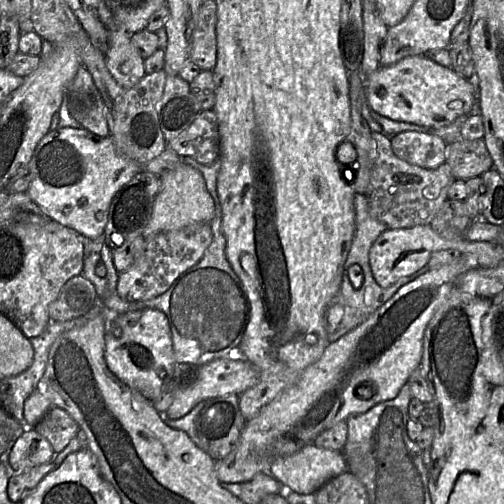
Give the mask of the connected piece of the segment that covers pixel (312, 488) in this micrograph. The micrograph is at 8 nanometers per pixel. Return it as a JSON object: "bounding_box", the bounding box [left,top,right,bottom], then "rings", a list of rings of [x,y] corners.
{"bounding_box":[269,443,347,494],"rings":[[[310,443],[291,456],[276,458],[269,474],[292,492],[315,494],[330,479],[347,471],[343,452]]]}

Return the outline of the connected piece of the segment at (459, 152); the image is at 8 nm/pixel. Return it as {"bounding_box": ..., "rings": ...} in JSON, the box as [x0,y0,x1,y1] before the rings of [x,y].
{"bounding_box":[446,138,494,180],"rings":[[[483,138],[457,140],[447,145],[446,162],[456,180],[482,176],[494,168],[492,157]]]}

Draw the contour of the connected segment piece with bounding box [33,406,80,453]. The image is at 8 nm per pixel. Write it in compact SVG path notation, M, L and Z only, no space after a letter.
M52 406L33 428L50 442L55 453L62 451L80 429L73 417L57 406Z

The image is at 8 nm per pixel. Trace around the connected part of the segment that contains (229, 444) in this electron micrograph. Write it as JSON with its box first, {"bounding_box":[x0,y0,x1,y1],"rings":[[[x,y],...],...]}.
{"bounding_box":[165,394,247,461],"rings":[[[228,394],[204,400],[198,403],[185,416],[176,419],[167,419],[165,422],[172,428],[184,431],[215,461],[221,461],[235,451],[247,423],[240,411],[239,395],[237,394]]]}

